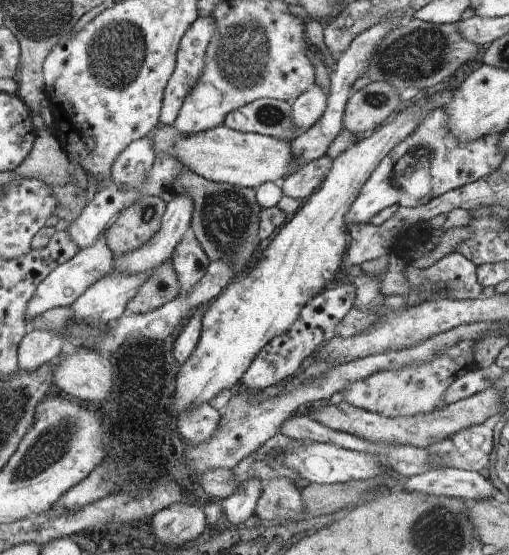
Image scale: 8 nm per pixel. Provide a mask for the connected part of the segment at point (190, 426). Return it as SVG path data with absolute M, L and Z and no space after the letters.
M209 403L186 409L178 415L177 427L185 441L194 445L210 441L214 431L220 423L219 410L214 409Z

